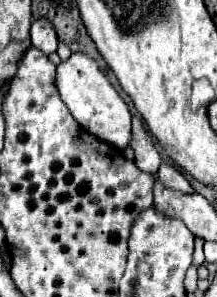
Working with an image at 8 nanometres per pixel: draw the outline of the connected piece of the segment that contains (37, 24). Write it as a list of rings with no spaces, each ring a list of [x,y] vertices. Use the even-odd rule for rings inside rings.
[[[39,18],[31,24],[31,46],[39,48],[43,54],[53,54],[57,50],[57,32],[53,24],[47,22],[47,18]]]

